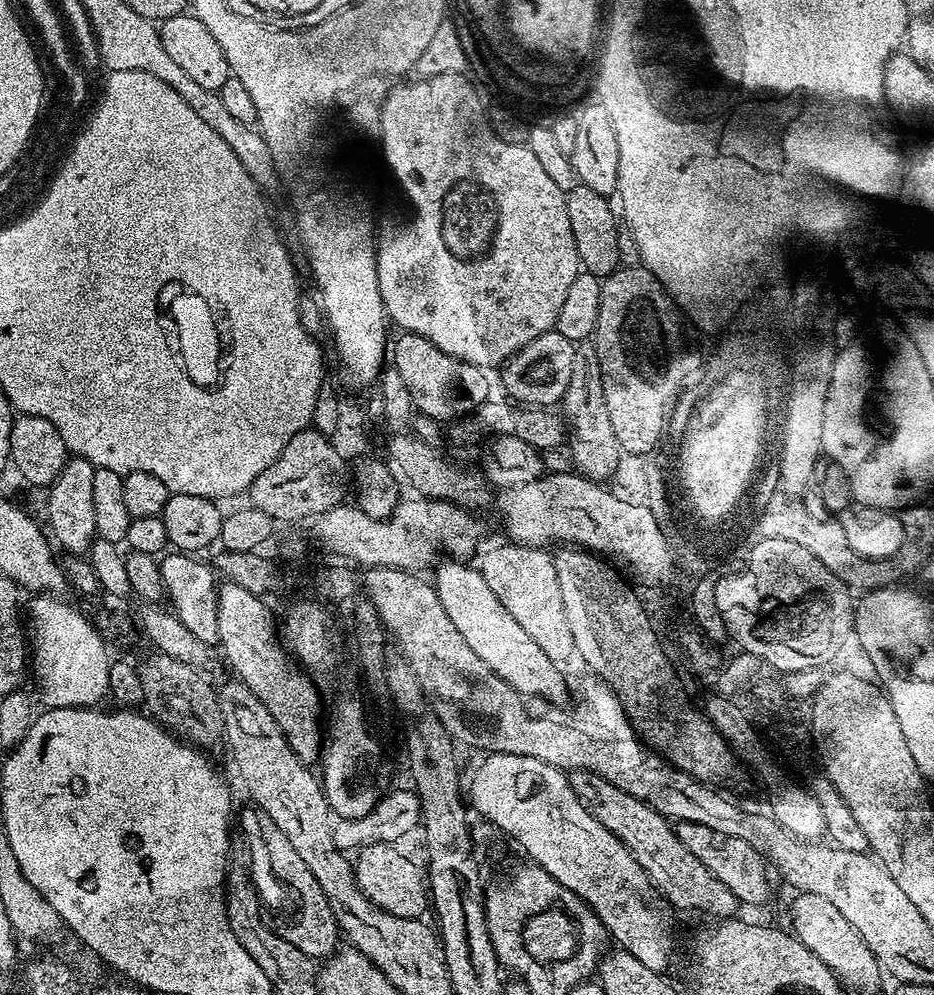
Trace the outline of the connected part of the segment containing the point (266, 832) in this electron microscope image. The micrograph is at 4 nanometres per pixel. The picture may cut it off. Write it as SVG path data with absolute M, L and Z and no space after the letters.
M258 811L257 816L256 824L261 830L263 842L266 842L274 874L285 885L291 899L293 901L296 899L296 925L290 930L287 929L287 938L290 942L294 942L294 946L298 946L298 950L302 950L302 954L312 957L317 962L323 961L337 951L342 940L341 930L334 918L334 910L330 910L330 902L326 902L326 894L322 894L322 888L318 886L318 878L310 874L306 862L302 862L298 850L294 850L294 845L290 843L290 838L286 838L286 834L282 834L278 826L274 826L270 814Z

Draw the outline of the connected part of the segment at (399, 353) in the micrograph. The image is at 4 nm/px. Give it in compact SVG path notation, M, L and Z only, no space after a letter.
M400 332L397 337L390 344L390 364L398 370L398 374L402 374L406 390L410 390L412 407L417 413L439 422L459 421L489 399L489 373L485 369L462 362L450 354L442 354L442 350L438 350L430 338L422 338L422 334Z

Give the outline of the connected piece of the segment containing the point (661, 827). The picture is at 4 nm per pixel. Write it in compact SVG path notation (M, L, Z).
M569 772L568 782L574 794L586 806L588 813L602 824L634 856L638 866L642 868L650 878L650 882L656 887L656 891L672 905L673 909L684 912L709 912L712 918L732 918L737 915L738 905L734 894L718 882L682 846L682 842L676 837L673 825L665 820L662 814L658 814L646 802L626 794L626 790L618 790L618 786L610 786L606 778L589 772Z

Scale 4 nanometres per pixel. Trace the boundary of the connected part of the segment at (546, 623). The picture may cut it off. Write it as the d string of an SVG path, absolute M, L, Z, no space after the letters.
M503 542L492 548L478 561L482 578L502 606L506 606L510 618L538 642L546 658L557 662L576 656L574 634L566 626L566 609L562 607L562 594L558 590L558 570L554 570L554 556L542 548L528 548L524 544Z

